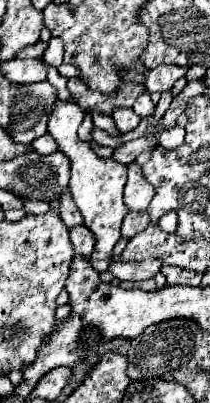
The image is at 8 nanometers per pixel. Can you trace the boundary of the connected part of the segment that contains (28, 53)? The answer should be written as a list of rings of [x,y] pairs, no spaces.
[[[38,41],[38,43],[34,43],[34,45],[28,45],[28,47],[20,49],[16,57],[20,57],[20,59],[26,59],[26,57],[42,57],[42,51],[44,51],[44,49],[46,49],[46,43]]]

